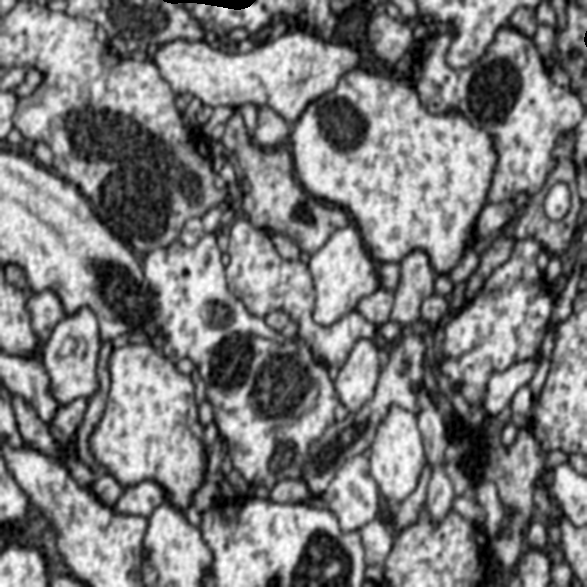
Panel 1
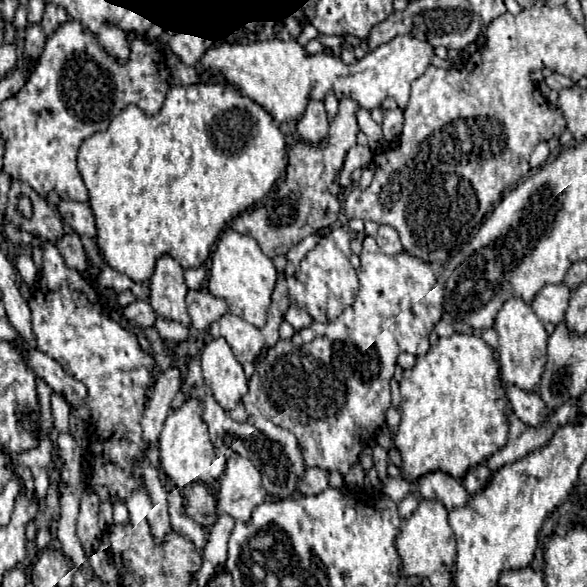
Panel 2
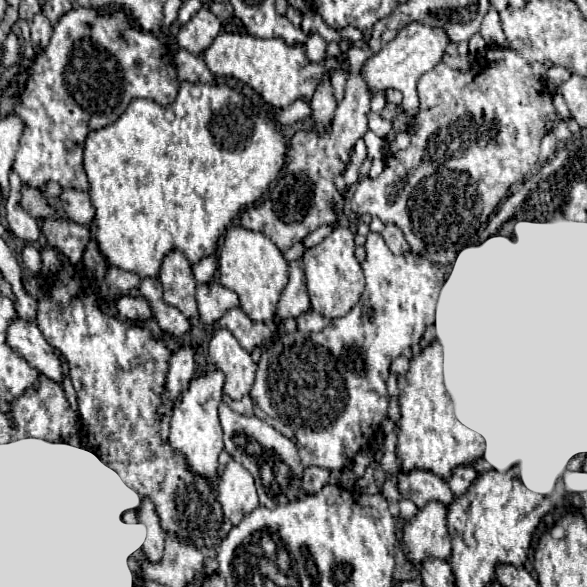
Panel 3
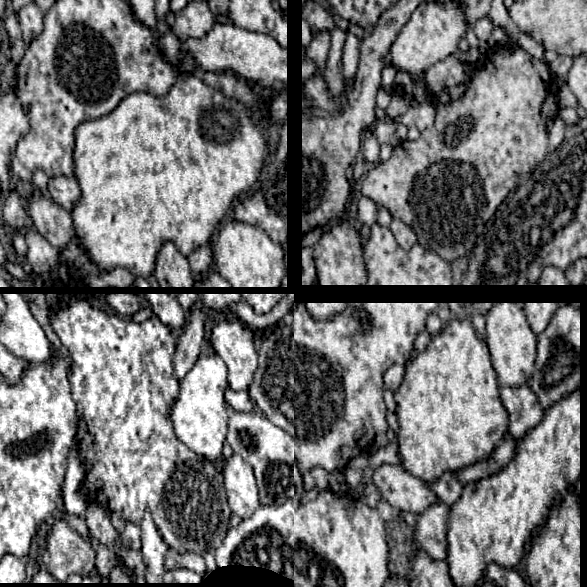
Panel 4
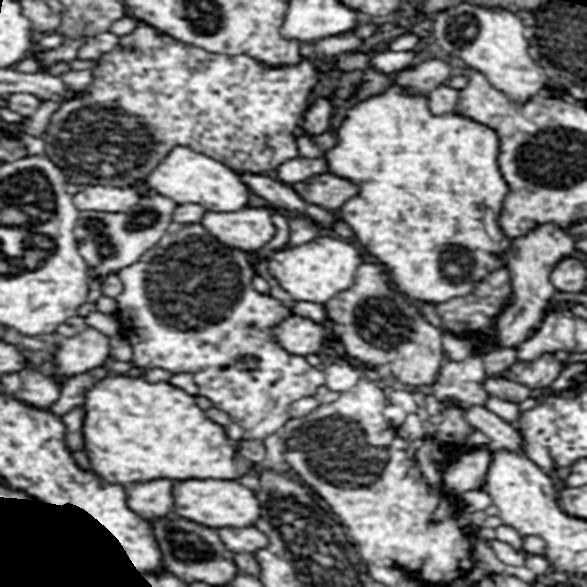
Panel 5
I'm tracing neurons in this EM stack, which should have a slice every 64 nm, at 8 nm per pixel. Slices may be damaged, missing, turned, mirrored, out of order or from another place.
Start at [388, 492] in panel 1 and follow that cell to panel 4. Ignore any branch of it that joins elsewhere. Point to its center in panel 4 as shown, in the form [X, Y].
[200, 418]

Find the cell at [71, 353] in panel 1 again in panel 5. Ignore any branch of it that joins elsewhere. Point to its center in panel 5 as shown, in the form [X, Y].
[215, 504]

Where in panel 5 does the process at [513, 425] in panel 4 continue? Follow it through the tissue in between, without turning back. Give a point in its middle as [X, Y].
[153, 499]

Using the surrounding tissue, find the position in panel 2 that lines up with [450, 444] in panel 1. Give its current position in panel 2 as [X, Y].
[130, 449]

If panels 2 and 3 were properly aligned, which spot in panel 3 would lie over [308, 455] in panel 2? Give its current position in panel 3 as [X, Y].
[302, 460]

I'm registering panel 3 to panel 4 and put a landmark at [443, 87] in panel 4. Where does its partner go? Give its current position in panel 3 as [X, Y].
[435, 96]

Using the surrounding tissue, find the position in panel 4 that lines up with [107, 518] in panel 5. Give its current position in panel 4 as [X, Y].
[555, 436]

